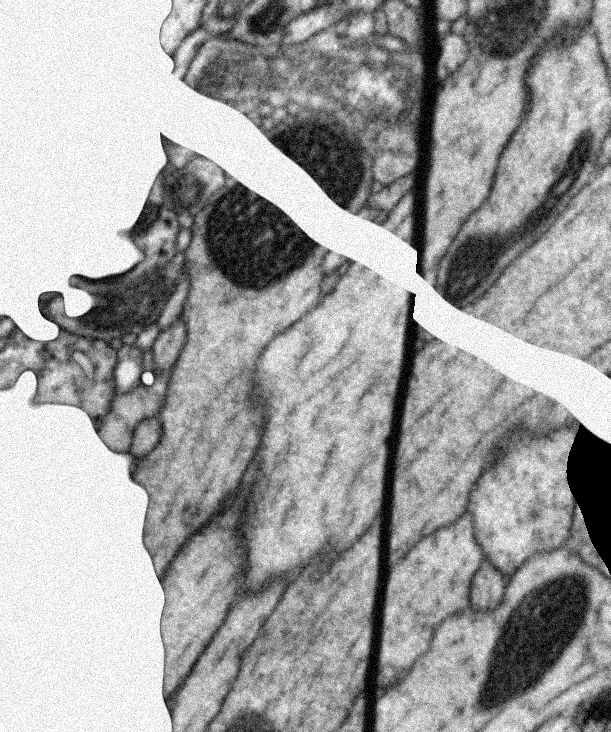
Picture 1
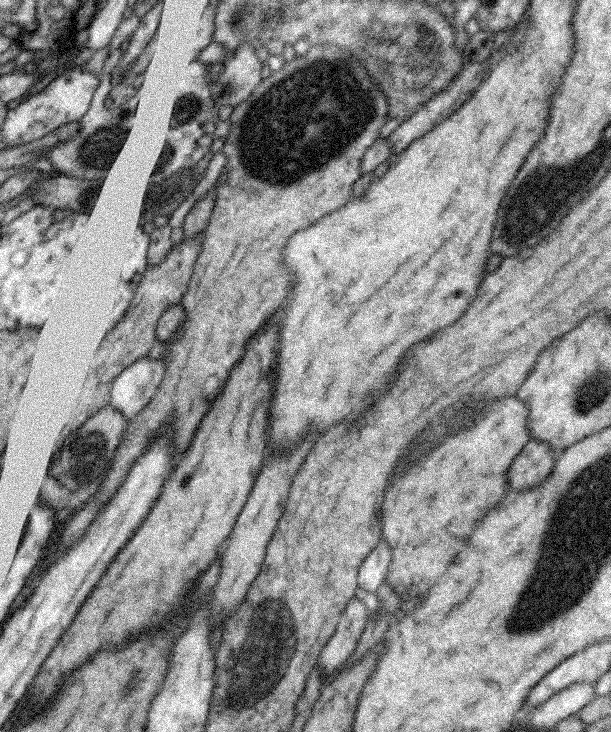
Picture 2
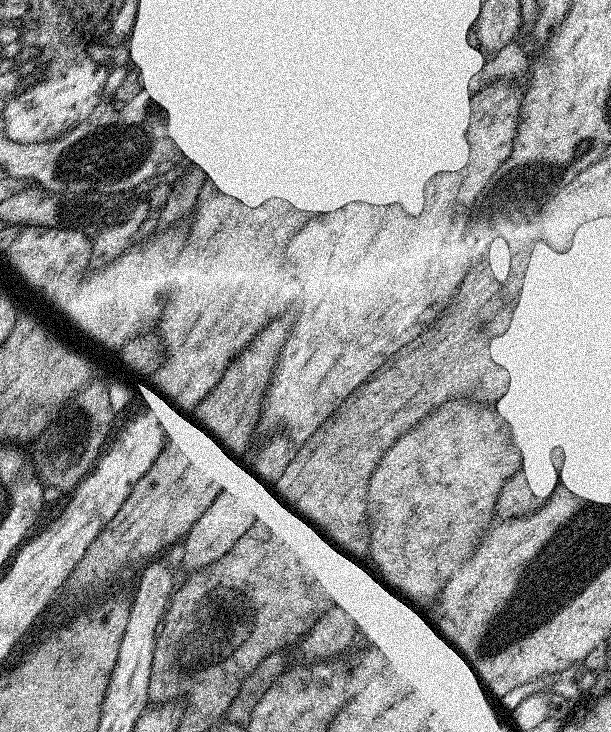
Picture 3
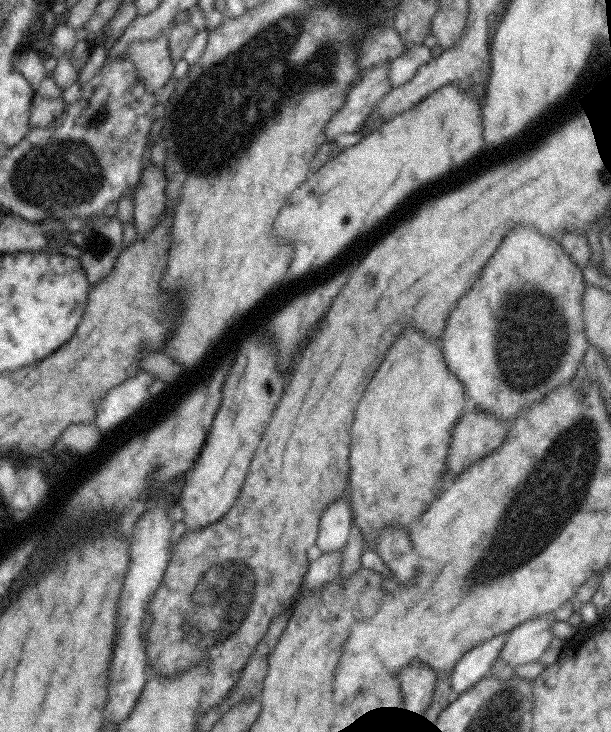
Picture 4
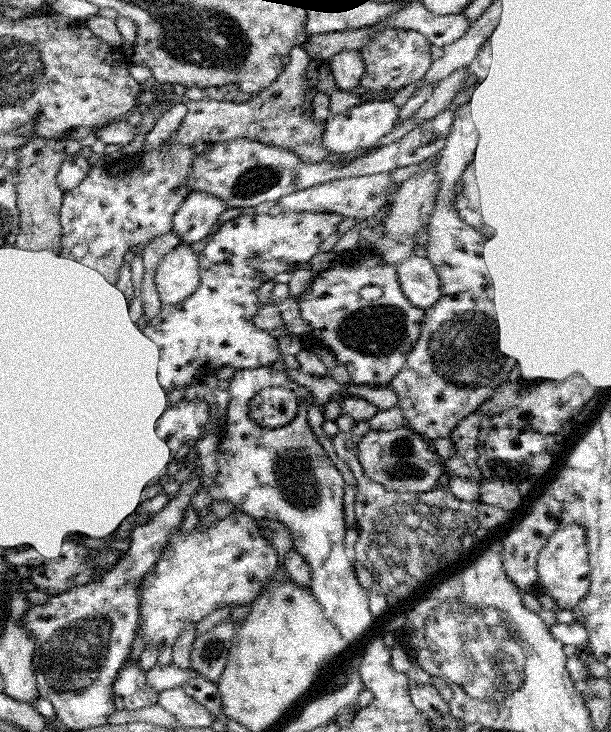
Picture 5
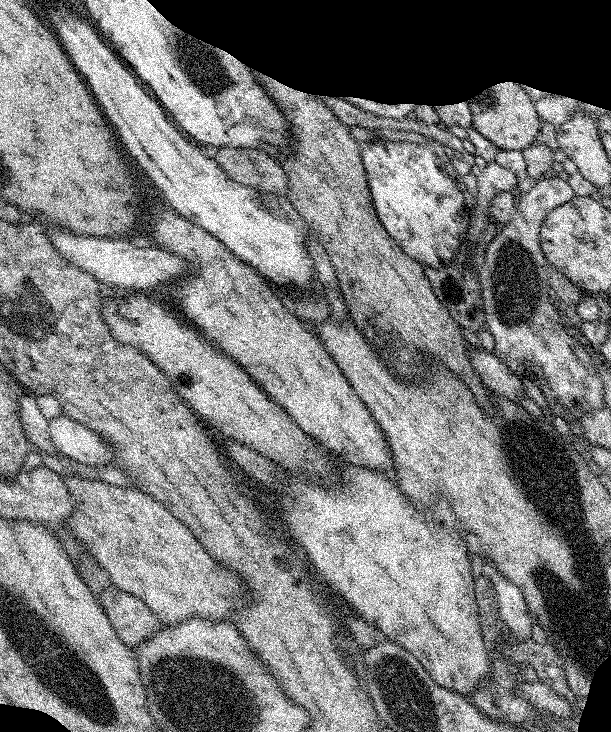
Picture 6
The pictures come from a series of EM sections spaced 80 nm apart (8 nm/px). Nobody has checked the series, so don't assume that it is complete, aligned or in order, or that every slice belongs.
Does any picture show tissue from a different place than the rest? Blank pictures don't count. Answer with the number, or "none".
5

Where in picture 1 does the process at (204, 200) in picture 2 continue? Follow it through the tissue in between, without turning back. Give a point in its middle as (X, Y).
(172, 340)

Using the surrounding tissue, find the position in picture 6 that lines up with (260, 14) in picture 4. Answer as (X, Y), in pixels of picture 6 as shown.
(609, 542)

